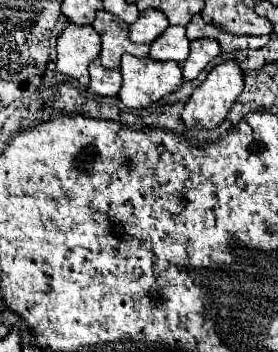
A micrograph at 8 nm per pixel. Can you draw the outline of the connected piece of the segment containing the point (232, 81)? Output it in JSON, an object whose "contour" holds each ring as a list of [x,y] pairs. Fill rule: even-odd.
{"contour":[[[226,60],[214,66],[210,74],[206,76],[206,80],[188,98],[184,112],[182,112],[184,124],[188,128],[216,128],[226,118],[228,110],[232,108],[236,98],[242,94],[242,90],[244,90],[244,72],[236,60]]]}

